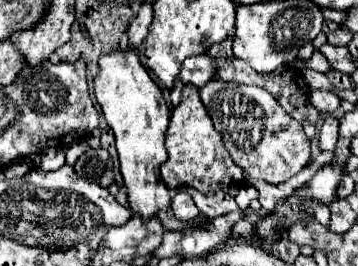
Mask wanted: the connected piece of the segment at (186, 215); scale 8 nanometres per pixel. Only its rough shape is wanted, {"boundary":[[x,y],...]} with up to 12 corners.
{"boundary":[[178,190],[172,198],[176,220],[194,222],[200,210],[190,194]]}

